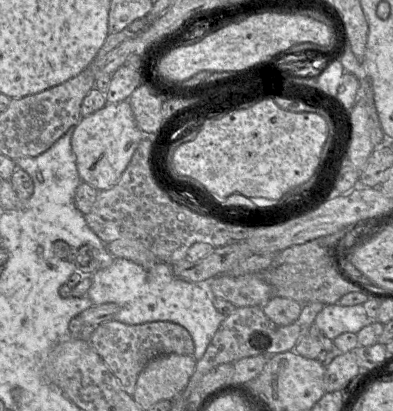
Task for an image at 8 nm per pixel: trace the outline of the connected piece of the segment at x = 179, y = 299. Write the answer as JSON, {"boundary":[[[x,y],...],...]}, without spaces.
{"boundary":[[[115,258],[113,263],[105,268],[97,270],[91,275],[91,286],[86,294],[93,305],[115,303],[120,307],[114,320],[127,325],[139,325],[155,321],[168,321],[184,327],[191,335],[194,342],[193,357],[200,360],[220,324],[226,316],[221,314],[213,304],[213,298],[208,292],[206,284],[190,283],[174,276],[172,266],[159,261],[150,268],[144,268],[132,261],[123,258]]]}

